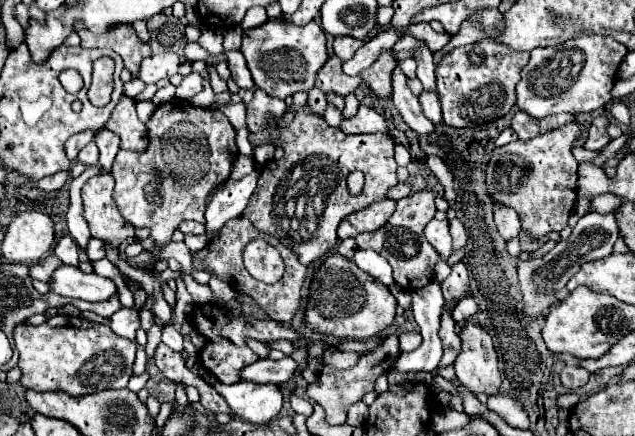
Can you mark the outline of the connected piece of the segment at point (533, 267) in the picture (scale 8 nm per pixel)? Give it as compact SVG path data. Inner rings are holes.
M587 213L585 217L579 219L579 223L573 227L569 239L559 241L553 251L549 251L545 257L537 257L531 261L523 261L519 259L517 263L517 275L519 275L519 285L521 285L521 293L523 293L523 319L531 321L531 319L539 319L545 309L549 309L551 305L557 305L559 301L555 299L553 291L561 291L565 289L569 277L573 273L577 273L577 269L585 263L585 261L595 261L599 257L607 257L613 251L613 243L619 237L619 229L615 223L615 213Z

